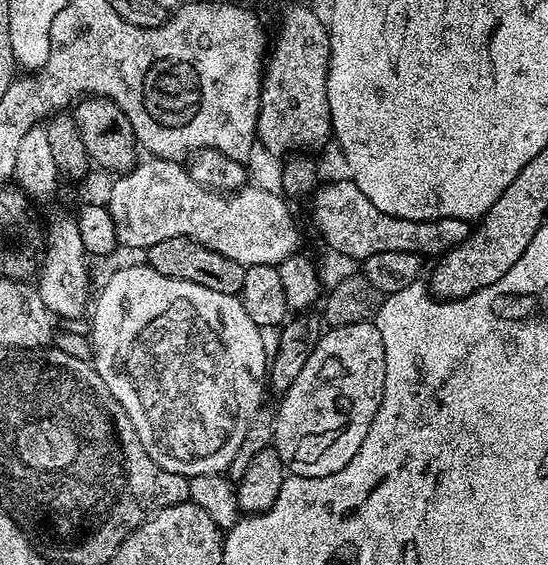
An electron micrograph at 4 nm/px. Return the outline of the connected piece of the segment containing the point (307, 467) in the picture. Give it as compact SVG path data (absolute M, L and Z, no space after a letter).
M367 320L341 328L329 327L314 346L310 358L306 358L306 366L302 366L298 378L294 378L294 386L282 394L284 401L274 416L272 444L285 469L294 476L329 476L342 470L342 466L358 454L362 438L366 438L366 430L370 430L370 422L374 422L374 414L378 414L385 386L386 354L382 334L375 323Z

